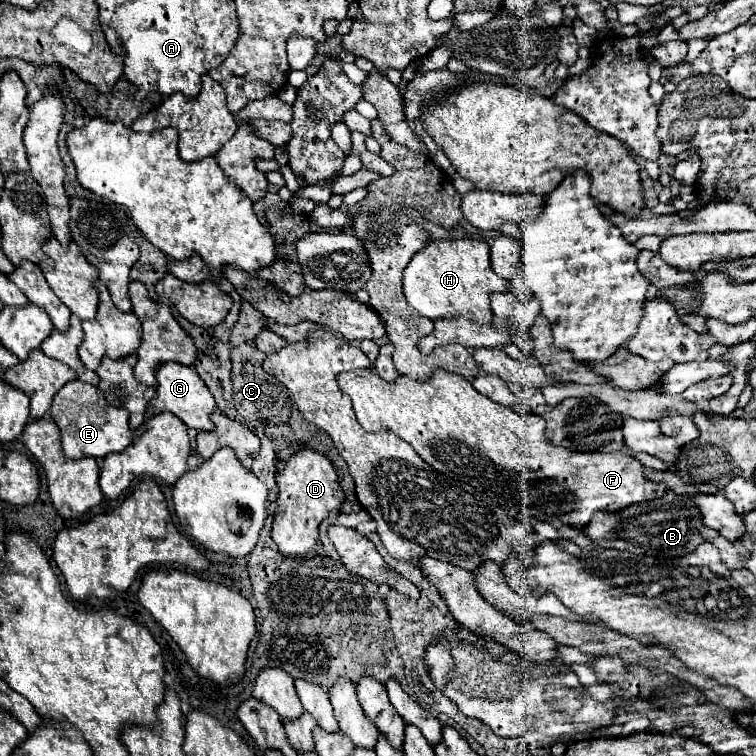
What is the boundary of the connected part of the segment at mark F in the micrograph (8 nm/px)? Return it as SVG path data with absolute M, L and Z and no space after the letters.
M358 369L338 375L338 387L350 395L356 419L364 431L392 431L402 441L410 443L432 469L452 479L460 479L462 483L472 483L478 491L494 497L500 507L502 503L512 503L512 513L522 517L546 519L580 513L580 525L576 527L584 527L596 511L622 511L624 507L658 499L668 491L664 483L654 483L646 477L644 465L636 457L622 451L578 453L552 445L544 435L546 421L540 415L520 415L504 405L498 405L496 401L480 395L468 379L460 379L452 373L436 371L428 383L416 383L408 377L398 377L396 383L384 383L374 369Z

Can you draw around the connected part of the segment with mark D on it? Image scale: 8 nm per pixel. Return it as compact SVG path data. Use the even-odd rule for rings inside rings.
M312 449L296 451L282 471L276 475L280 497L278 497L278 513L272 525L272 539L276 541L282 555L288 557L306 557L312 559L320 551L318 525L330 511L340 509L344 501L344 493L338 483L338 475L332 467L332 461Z

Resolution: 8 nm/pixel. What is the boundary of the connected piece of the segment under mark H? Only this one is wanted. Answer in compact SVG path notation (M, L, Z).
M454 239L452 243L428 243L404 269L402 289L406 301L428 319L466 317L474 323L492 323L490 295L506 293L510 283L490 267L490 247L484 239Z

